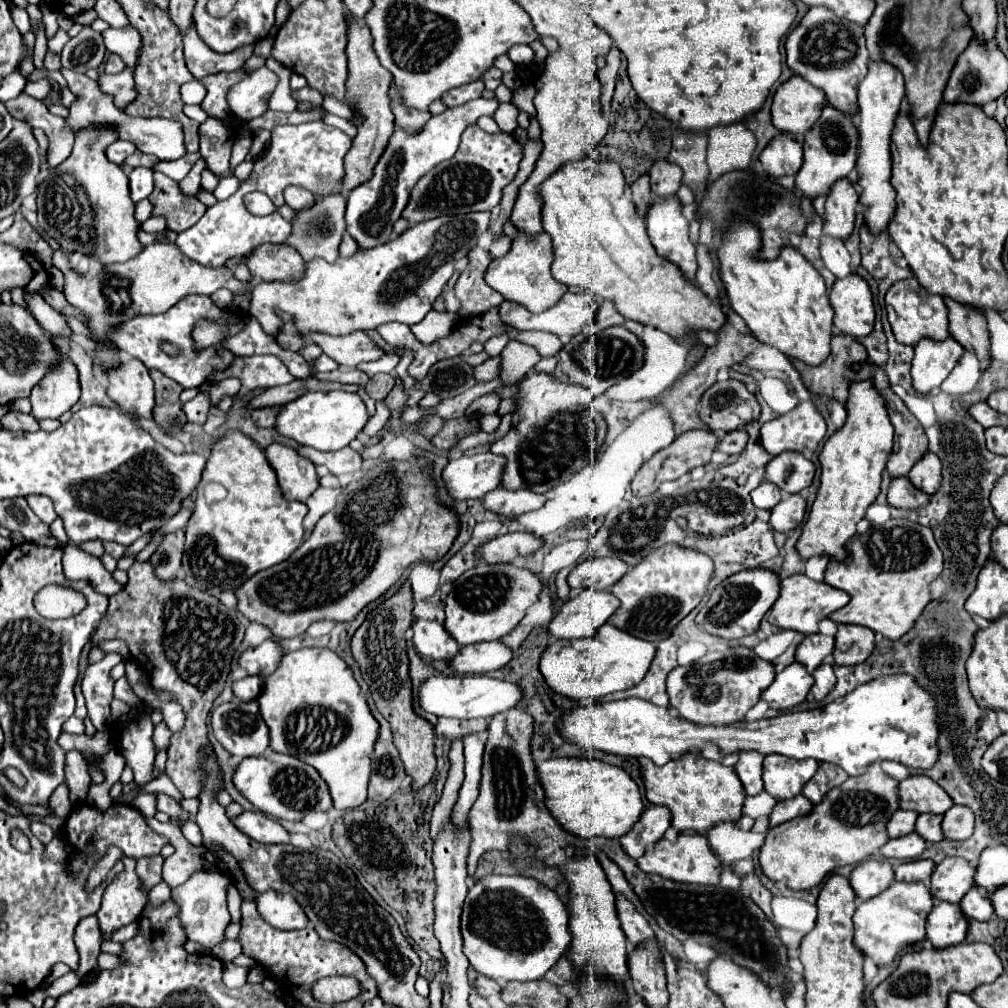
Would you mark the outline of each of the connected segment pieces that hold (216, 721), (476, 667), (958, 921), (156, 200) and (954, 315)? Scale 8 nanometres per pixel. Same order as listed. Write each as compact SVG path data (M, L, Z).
M232 700L228 704L220 704L214 714L212 714L212 730L216 734L216 738L222 742L222 746L236 754L236 756L264 756L270 748L270 736L268 736L268 726L260 716L260 708L258 702L238 702Z
M480 642L464 646L450 662L458 674L488 674L504 668L512 660L512 650L502 642Z
M936 902L926 922L926 936L934 948L956 946L964 942L968 932L968 920L958 904Z
M154 172L153 178L154 190L148 200L154 204L154 216L166 216L170 230L182 232L204 216L206 206L198 198L182 194L178 182L160 172Z
M944 298L944 302L948 306L950 334L954 334L954 340L958 340L966 350L974 350L984 368L990 358L990 332L984 314L974 306L960 304L952 298Z

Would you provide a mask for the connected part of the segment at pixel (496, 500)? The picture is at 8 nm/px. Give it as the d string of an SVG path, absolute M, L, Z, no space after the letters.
M498 486L496 490L484 496L486 508L506 518L516 518L518 514L526 514L532 512L534 508L542 508L544 502L546 502L544 494L536 494L530 490L506 490L502 486Z

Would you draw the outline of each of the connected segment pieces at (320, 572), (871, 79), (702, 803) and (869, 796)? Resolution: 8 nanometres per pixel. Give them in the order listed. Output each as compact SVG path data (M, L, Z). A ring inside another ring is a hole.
M424 456L406 462L380 462L356 482L350 482L336 498L336 508L324 514L312 536L284 562L260 570L234 590L238 610L250 620L270 628L276 638L294 638L306 632L312 622L334 620L350 622L370 602L392 588L412 562L438 562L454 544L460 530L458 514L438 500L438 488L432 480L432 462ZM314 610L318 614L292 614Z
M870 62L868 64L868 74L858 86L858 132L860 132L860 150L858 150L858 162L856 162L856 172L860 174L858 178L858 188L860 192L860 202L870 204L866 212L866 222L870 224L872 232L882 232L888 226L888 218L894 216L894 188L890 184L890 136L894 128L896 114L900 110L904 98L904 78L902 72L888 64L888 62Z
M684 754L664 766L656 766L652 760L640 758L642 780L646 786L646 798L652 804L666 806L672 812L672 826L678 832L704 834L720 822L736 822L742 816L746 792L734 768L722 762L706 760L698 754Z
M874 762L870 764L870 768L866 768L864 774L852 776L842 786L832 788L824 796L824 800L812 808L810 814L770 828L770 832L766 834L764 846L760 848L760 868L764 876L768 876L772 882L784 882L790 890L808 890L818 886L836 868L846 864L858 864L866 856L874 854L882 844L886 844L888 840L886 824L890 816L898 810L896 786L898 782L888 774L884 774L880 764Z

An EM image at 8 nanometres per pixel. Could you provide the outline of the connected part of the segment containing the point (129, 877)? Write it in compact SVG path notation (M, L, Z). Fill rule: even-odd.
M124 858L124 870L104 890L102 908L96 914L104 940L108 940L116 928L134 922L140 916L146 900L148 892L136 874L136 862L132 858Z

